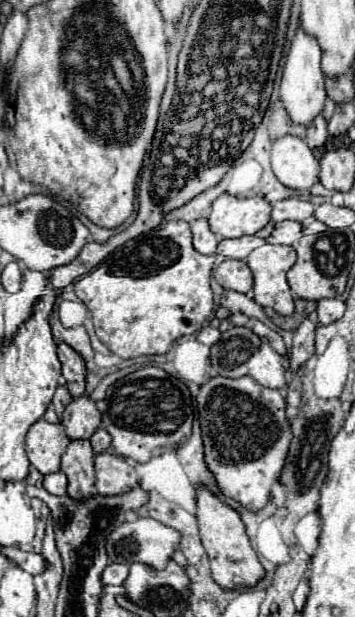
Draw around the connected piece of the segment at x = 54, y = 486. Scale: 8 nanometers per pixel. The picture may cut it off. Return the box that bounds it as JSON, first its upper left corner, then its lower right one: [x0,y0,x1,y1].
[44,472,66,496]

